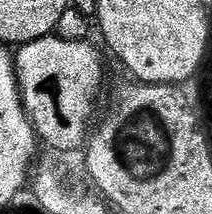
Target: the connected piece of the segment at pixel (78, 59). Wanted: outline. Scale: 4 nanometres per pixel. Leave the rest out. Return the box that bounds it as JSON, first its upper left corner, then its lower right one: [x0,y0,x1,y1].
[16,34,105,152]

